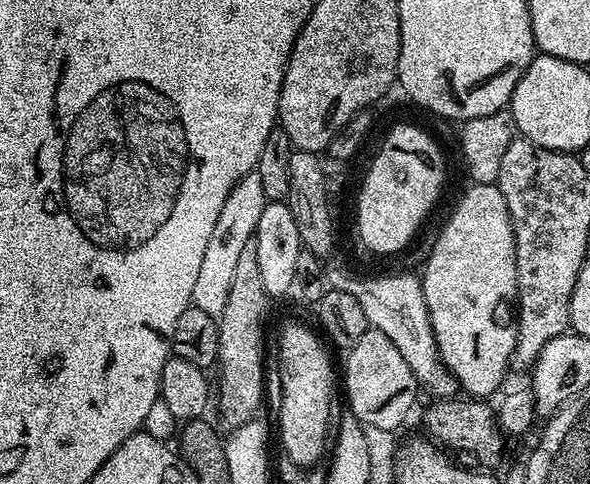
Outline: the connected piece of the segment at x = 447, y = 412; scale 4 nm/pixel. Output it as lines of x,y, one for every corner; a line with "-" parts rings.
438,398
426,408
422,416
422,424
426,427
425,435
433,438
443,449
451,453
459,452
468,459
478,459
482,466
498,464
502,460
502,440
504,433
498,427
498,418
493,407
490,408
482,398

